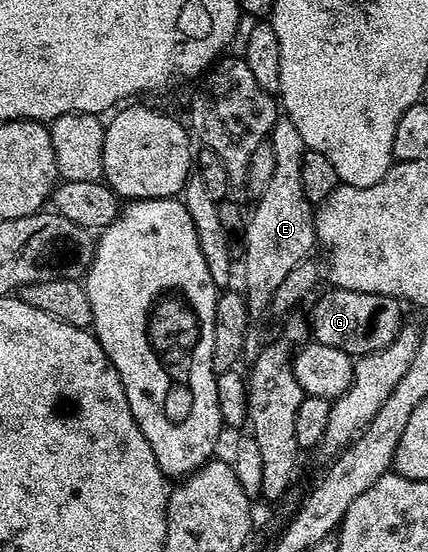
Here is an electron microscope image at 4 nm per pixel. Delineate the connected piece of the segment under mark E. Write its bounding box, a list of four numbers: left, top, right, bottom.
[245,116,316,317]

